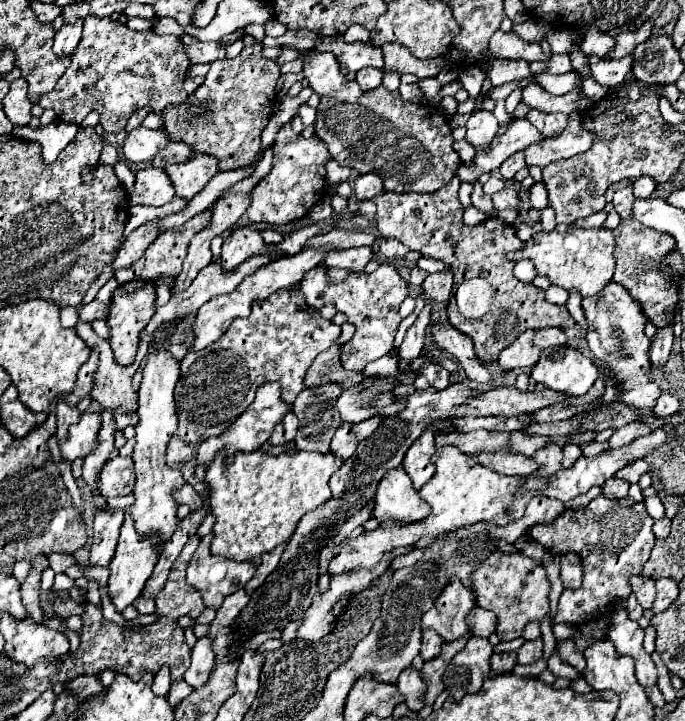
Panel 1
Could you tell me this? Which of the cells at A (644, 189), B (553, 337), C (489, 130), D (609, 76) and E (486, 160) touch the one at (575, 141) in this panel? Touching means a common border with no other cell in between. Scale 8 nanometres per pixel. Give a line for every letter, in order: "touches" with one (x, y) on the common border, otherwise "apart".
A: apart
B: apart
C: apart
D: apart
E: touches (534, 143)

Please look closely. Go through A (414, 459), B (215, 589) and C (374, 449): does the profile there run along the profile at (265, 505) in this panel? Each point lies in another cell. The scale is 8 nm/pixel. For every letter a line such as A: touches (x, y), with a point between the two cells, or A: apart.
A: apart
B: touches (226, 556)
C: touches (320, 504)

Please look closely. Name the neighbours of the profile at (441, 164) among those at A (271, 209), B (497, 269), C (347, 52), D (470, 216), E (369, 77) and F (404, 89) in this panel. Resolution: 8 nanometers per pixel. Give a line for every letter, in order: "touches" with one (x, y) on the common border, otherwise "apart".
A: touches (324, 145)
B: touches (420, 192)
C: touches (332, 53)
D: apart
E: touches (363, 89)
F: touches (408, 100)

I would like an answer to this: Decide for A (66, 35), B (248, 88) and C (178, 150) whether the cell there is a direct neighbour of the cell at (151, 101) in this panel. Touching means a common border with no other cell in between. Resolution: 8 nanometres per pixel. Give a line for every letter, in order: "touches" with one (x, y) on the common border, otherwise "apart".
A: touches (79, 39)
B: touches (175, 104)
C: apart

